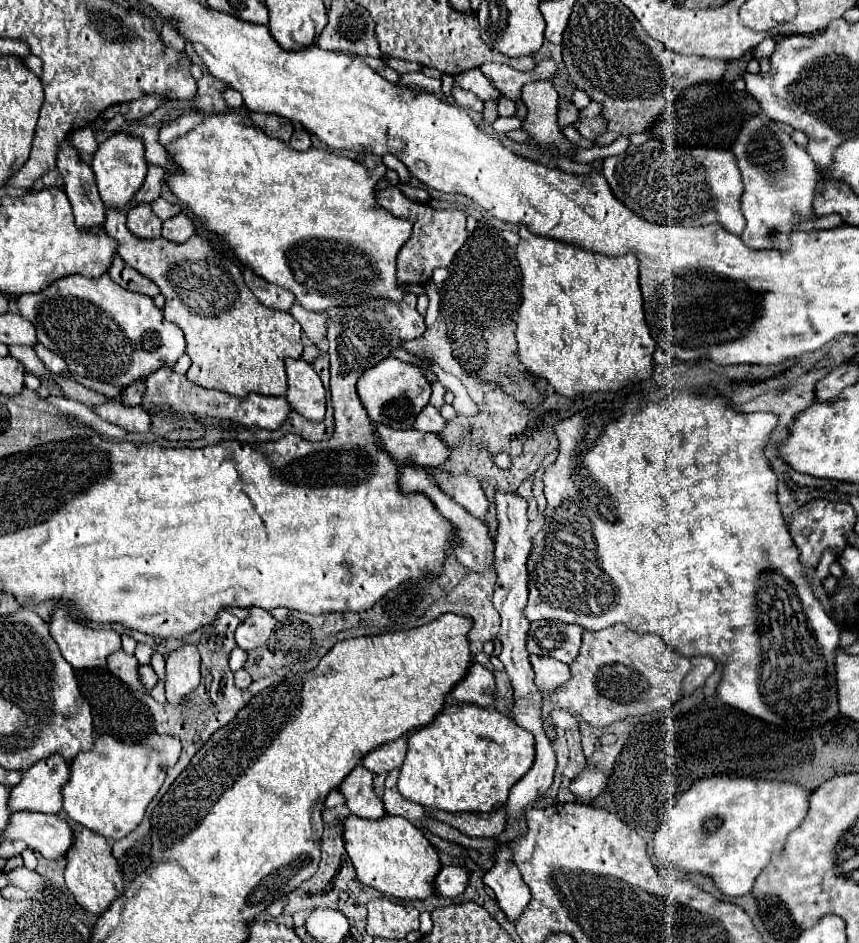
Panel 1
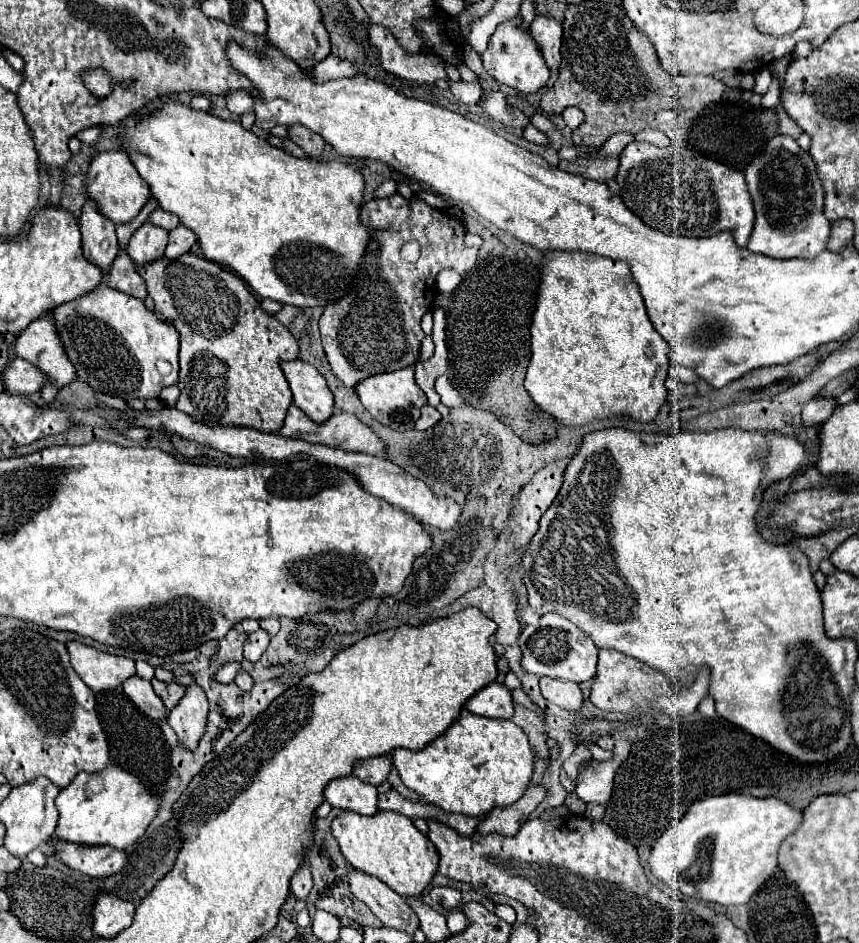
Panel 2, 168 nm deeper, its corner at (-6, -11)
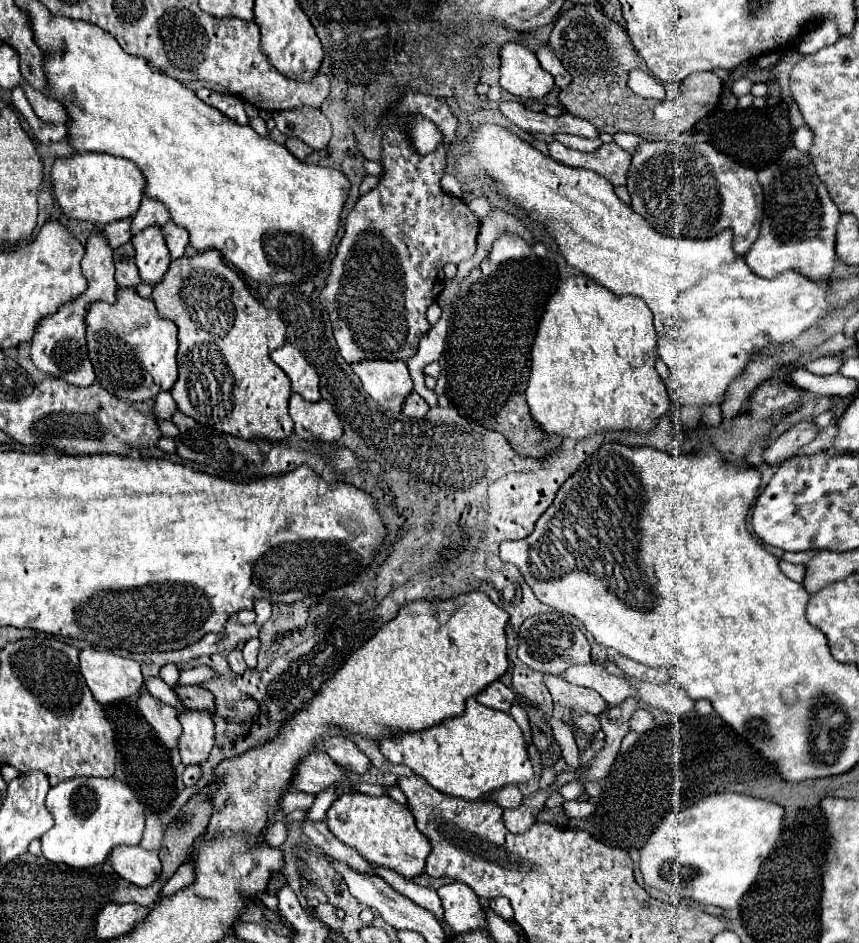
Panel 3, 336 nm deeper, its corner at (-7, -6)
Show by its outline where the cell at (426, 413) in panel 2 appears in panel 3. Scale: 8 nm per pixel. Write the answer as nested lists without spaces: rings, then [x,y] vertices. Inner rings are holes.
[[[410,393],[404,403],[404,415],[410,419],[422,419],[428,413],[428,409],[430,405],[418,393]]]

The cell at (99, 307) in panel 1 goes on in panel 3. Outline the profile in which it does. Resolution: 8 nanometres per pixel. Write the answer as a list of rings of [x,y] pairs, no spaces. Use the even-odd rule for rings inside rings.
[[[118,289],[116,303],[92,303],[86,309],[86,341],[88,359],[92,361],[96,381],[108,393],[130,401],[148,401],[154,399],[160,391],[172,389],[172,385],[178,379],[176,331],[176,325],[170,319],[158,317],[154,303],[150,299],[142,299],[134,289]]]

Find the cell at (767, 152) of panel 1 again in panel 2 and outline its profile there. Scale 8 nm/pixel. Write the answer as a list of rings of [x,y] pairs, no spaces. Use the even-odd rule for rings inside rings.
[[[775,136],[769,140],[765,152],[755,158],[745,170],[747,186],[755,204],[755,226],[749,238],[747,250],[753,254],[763,254],[769,258],[815,258],[827,248],[827,238],[831,232],[831,222],[823,214],[823,186],[817,176],[815,164],[809,152],[801,150],[799,144],[789,136]]]

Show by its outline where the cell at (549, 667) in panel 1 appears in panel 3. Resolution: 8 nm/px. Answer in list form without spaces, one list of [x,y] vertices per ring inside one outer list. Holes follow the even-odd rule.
[[[544,675],[544,685],[554,699],[556,719],[564,717],[566,713],[568,715],[576,715],[576,713],[600,715],[606,709],[606,701],[594,689],[568,683],[566,679],[558,675]]]

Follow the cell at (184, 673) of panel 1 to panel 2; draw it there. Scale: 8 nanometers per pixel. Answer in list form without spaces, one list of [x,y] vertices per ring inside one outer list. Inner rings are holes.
[[[197,684],[187,686],[181,702],[169,712],[167,722],[187,750],[195,750],[195,746],[199,744],[199,738],[203,736],[203,730],[207,726],[207,712],[209,706],[205,692]]]

